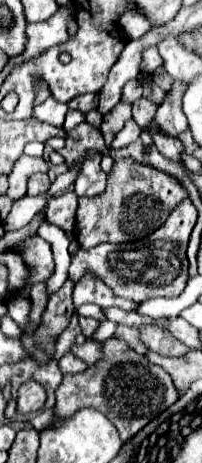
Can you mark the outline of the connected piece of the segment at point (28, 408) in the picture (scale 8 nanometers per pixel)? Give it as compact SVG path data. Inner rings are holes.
M28 380L20 386L18 390L18 412L20 414L32 414L38 412L46 402L46 388L36 382L36 380Z

